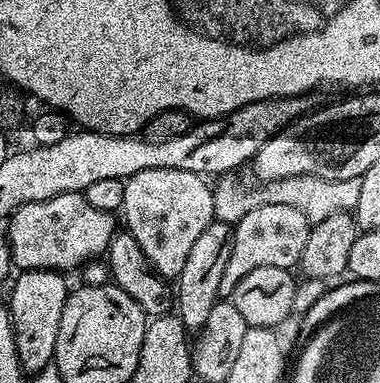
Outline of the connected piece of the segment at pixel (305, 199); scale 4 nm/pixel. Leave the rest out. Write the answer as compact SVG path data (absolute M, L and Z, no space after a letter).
M300 175L299 177L283 177L270 183L260 184L261 191L244 191L241 187L236 187L233 183L221 181L218 186L214 186L214 213L220 222L236 225L243 216L251 209L255 209L260 203L270 203L271 205L292 205L294 209L299 209L303 217L307 217L310 225L323 221L326 217L331 217L335 213L344 211L356 212L359 205L359 189L361 188L361 177L347 177L347 181L331 181L330 179L320 179L310 175Z

